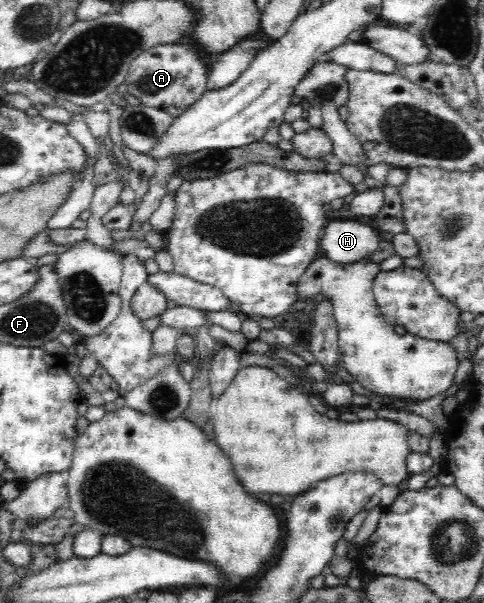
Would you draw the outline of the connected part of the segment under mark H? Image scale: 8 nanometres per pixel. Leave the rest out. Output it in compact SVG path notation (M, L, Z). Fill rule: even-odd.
M356 218L332 221L324 230L321 245L332 262L340 265L366 260L376 252L380 232Z

